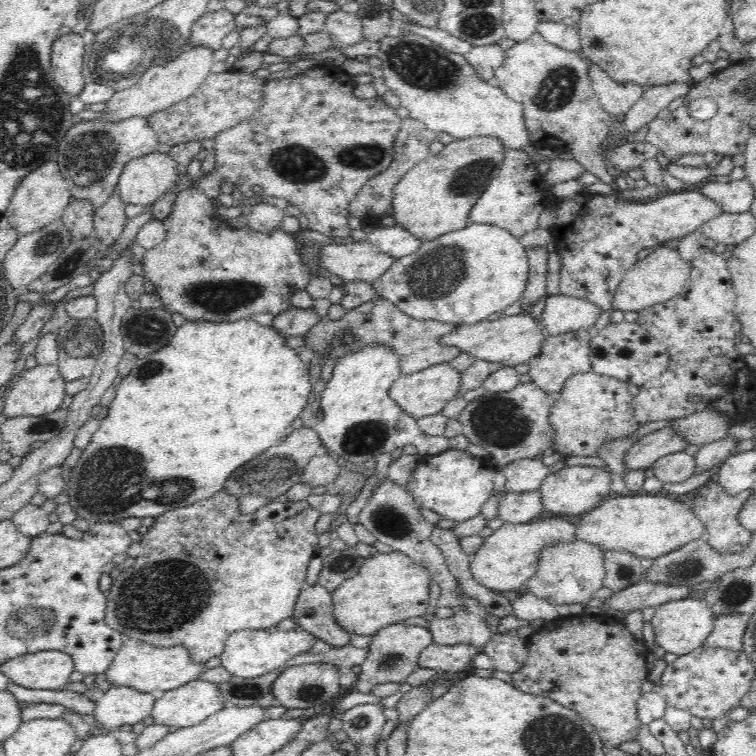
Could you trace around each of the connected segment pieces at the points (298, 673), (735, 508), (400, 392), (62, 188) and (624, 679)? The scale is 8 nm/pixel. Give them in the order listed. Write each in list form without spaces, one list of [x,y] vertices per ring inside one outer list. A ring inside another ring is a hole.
[[[312,663],[286,667],[272,683],[272,692],[282,707],[308,709],[332,700],[340,692],[339,667],[330,663]]]
[[[715,478],[698,487],[698,493],[694,496],[693,511],[704,523],[706,527],[705,537],[712,548],[720,551],[720,553],[736,553],[744,550],[750,544],[752,533],[742,526],[740,519],[738,519],[738,514],[740,508],[744,506],[744,502],[754,493],[754,489],[748,489],[728,496],[724,487],[720,486],[720,483]]]
[[[447,362],[430,366],[428,369],[420,370],[415,374],[402,374],[388,390],[388,394],[404,412],[416,417],[438,414],[442,408],[456,398],[461,383],[462,374],[450,367]]]
[[[48,160],[44,166],[40,166],[40,168],[34,170],[32,174],[28,174],[28,176],[20,179],[5,215],[11,227],[13,227],[20,236],[32,234],[32,232],[36,232],[36,230],[42,230],[42,228],[48,226],[50,222],[60,220],[70,199],[68,181],[62,177],[59,165],[55,160]]]
[[[564,618],[547,621],[538,633],[534,633],[526,640],[528,658],[511,674],[513,684],[524,692],[547,696],[558,705],[580,714],[596,729],[597,735],[607,749],[633,740],[643,728],[638,717],[637,702],[642,692],[642,684],[650,672],[646,668],[646,658],[651,653],[650,650],[643,642],[634,638],[624,622],[618,624],[604,622],[600,624],[600,630],[592,630],[590,626],[590,632],[588,628],[582,626],[562,626],[562,622]]]

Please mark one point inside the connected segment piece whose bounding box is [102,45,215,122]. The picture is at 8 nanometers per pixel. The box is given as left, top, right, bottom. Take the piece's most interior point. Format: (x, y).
(161, 86)

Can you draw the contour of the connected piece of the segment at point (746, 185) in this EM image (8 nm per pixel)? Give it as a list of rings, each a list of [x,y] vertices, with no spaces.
[[[746,177],[726,183],[706,181],[700,193],[710,197],[722,207],[722,212],[738,214],[750,211],[754,202],[754,189]]]

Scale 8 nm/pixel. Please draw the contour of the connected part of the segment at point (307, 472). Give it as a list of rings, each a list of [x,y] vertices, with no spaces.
[[[332,454],[313,456],[301,474],[300,483],[315,486],[326,486],[338,480],[343,473],[341,464],[332,457]]]

